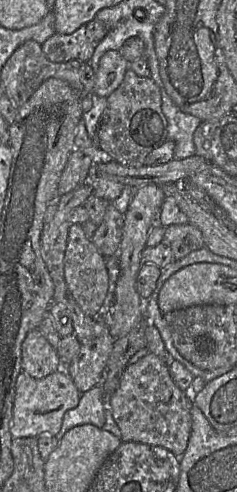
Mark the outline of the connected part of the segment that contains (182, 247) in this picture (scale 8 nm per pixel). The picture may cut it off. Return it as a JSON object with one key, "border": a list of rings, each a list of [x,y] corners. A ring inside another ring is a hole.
{"border":[[[190,223],[166,227],[162,242],[170,247],[174,260],[205,247],[202,233]]]}

